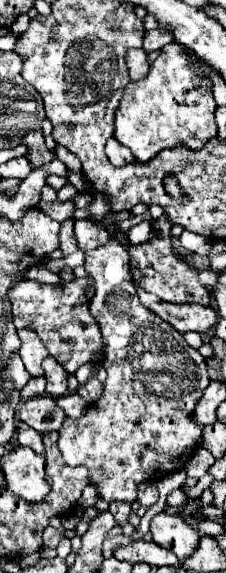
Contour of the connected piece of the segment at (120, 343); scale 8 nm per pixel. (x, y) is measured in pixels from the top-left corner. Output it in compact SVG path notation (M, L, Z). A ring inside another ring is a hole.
M109 239L103 247L87 251L85 269L93 275L95 285L95 297L91 299L89 309L101 327L105 345L103 369L107 371L107 381L103 385L101 399L89 405L83 417L65 419L63 427L59 429L57 447L67 465L85 465L89 469L89 481L99 489L101 499L109 503L133 503L137 499L139 483L157 479L177 469L179 457L183 457L191 447L199 445L203 427L195 423L191 415L195 411L197 399L201 399L203 389L209 385L207 361L197 349L187 345L179 331L173 331L169 323L141 305L129 271L129 251L121 241Z

